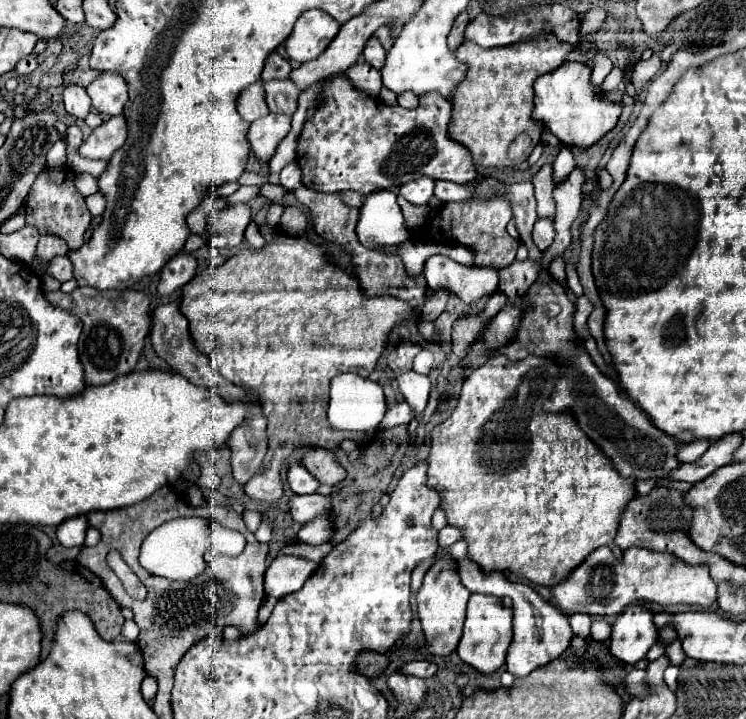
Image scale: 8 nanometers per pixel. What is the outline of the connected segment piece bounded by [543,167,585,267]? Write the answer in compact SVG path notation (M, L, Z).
M575 169L565 177L565 181L557 183L553 189L553 199L557 203L557 213L555 213L555 225L559 225L555 243L543 253L543 265L547 267L549 261L555 255L561 255L571 241L571 223L575 221L581 201L583 201L583 183L585 183L585 169Z

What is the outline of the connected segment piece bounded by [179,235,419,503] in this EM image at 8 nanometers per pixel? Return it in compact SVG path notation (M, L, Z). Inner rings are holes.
M275 235L271 243L261 249L241 249L223 265L203 271L183 287L179 309L189 321L189 331L197 349L209 355L217 373L235 385L251 389L261 401L263 415L269 421L269 451L261 473L243 489L251 499L269 503L283 497L279 471L295 449L323 447L335 451L343 439L361 437L361 433L335 433L329 429L325 411L331 379L339 373L369 377L385 351L391 329L409 319L419 319L419 313L407 301L393 295L367 295L355 275L329 259L323 245L295 235Z

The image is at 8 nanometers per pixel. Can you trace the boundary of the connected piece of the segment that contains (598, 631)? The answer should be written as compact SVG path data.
M595 619L591 625L591 637L595 641L607 641L611 637L611 623L605 619Z

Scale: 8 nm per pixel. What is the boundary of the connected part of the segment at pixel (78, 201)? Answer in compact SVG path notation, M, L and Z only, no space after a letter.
M43 169L27 195L27 225L37 227L39 233L51 233L65 239L69 249L79 249L83 245L83 235L89 223L91 213L85 207L83 195L73 185L71 169Z

